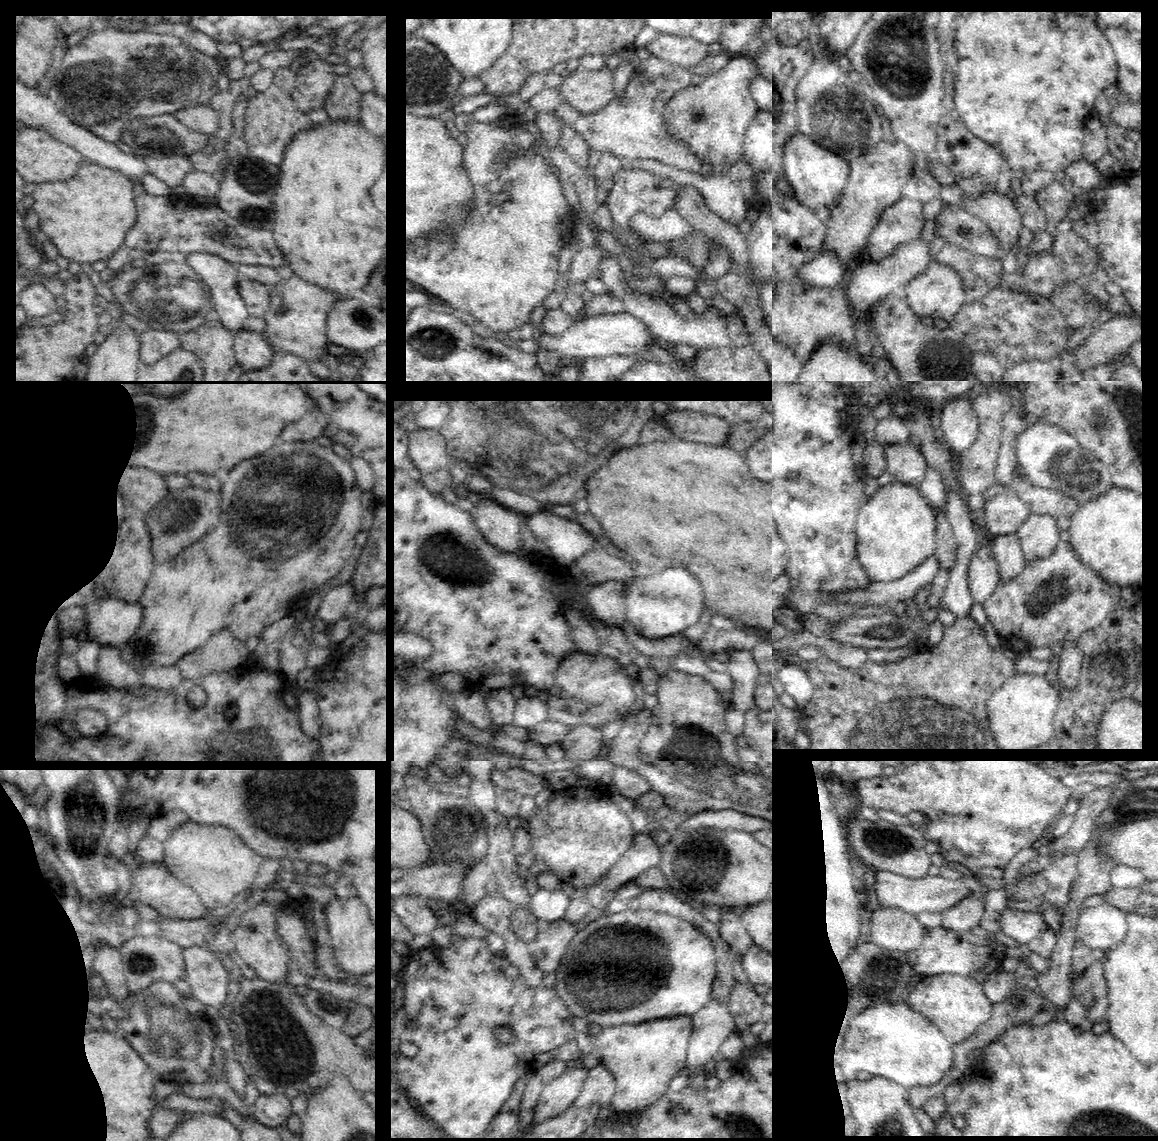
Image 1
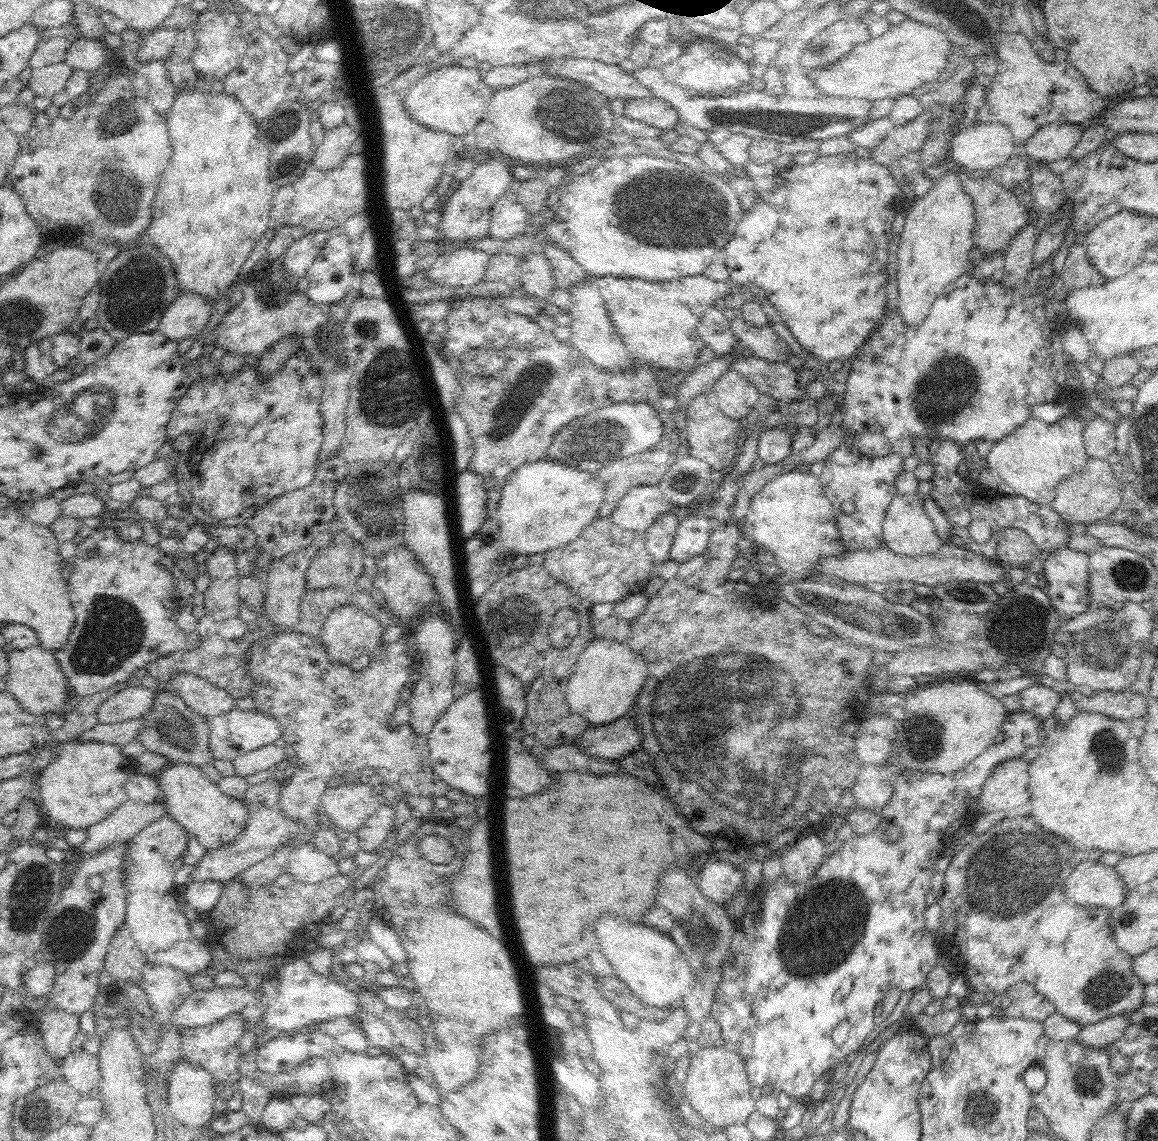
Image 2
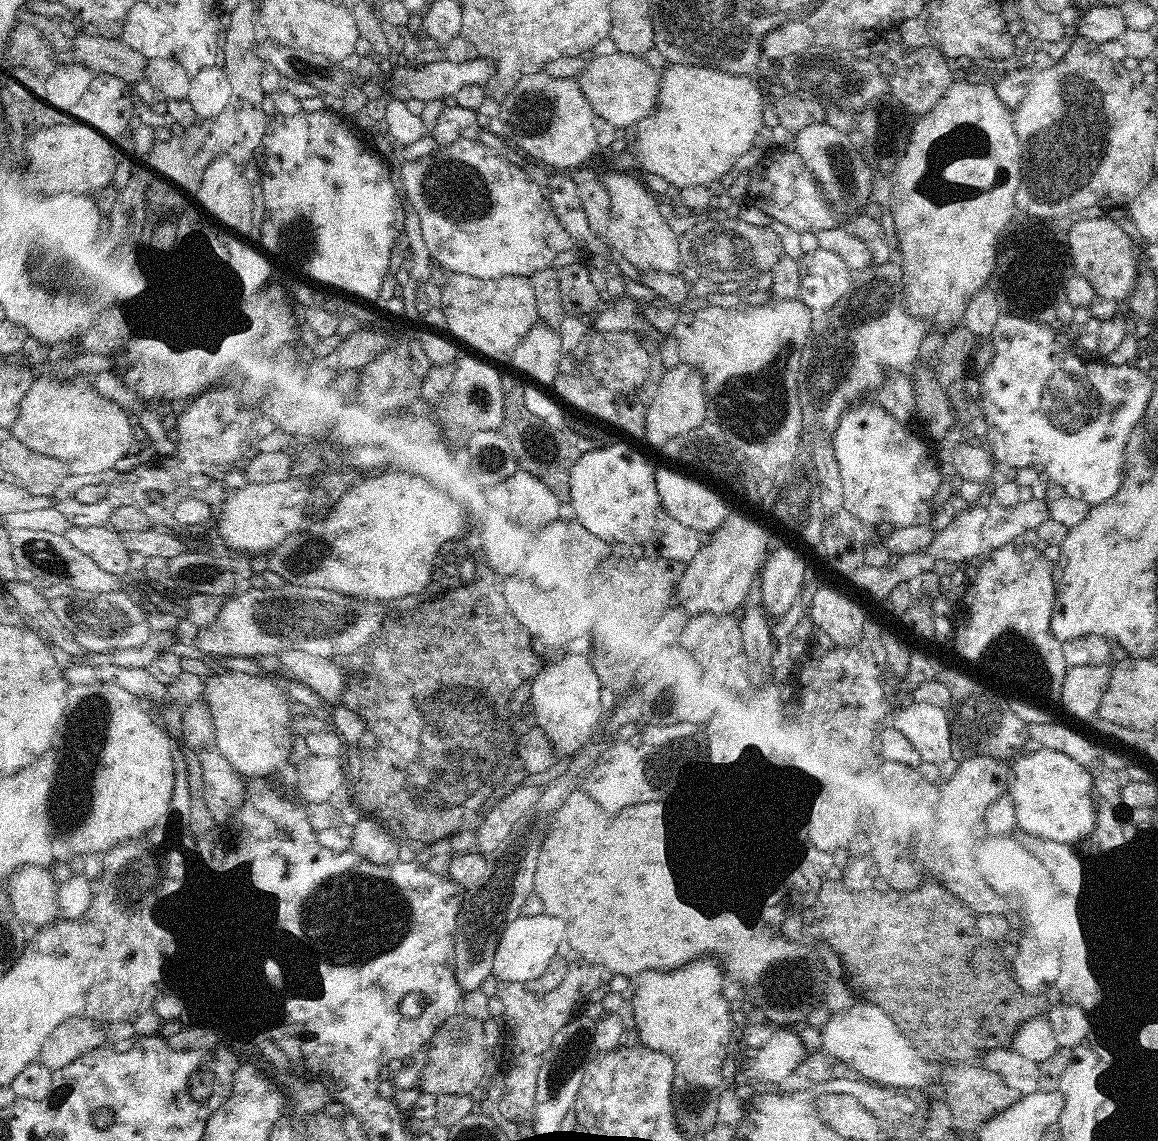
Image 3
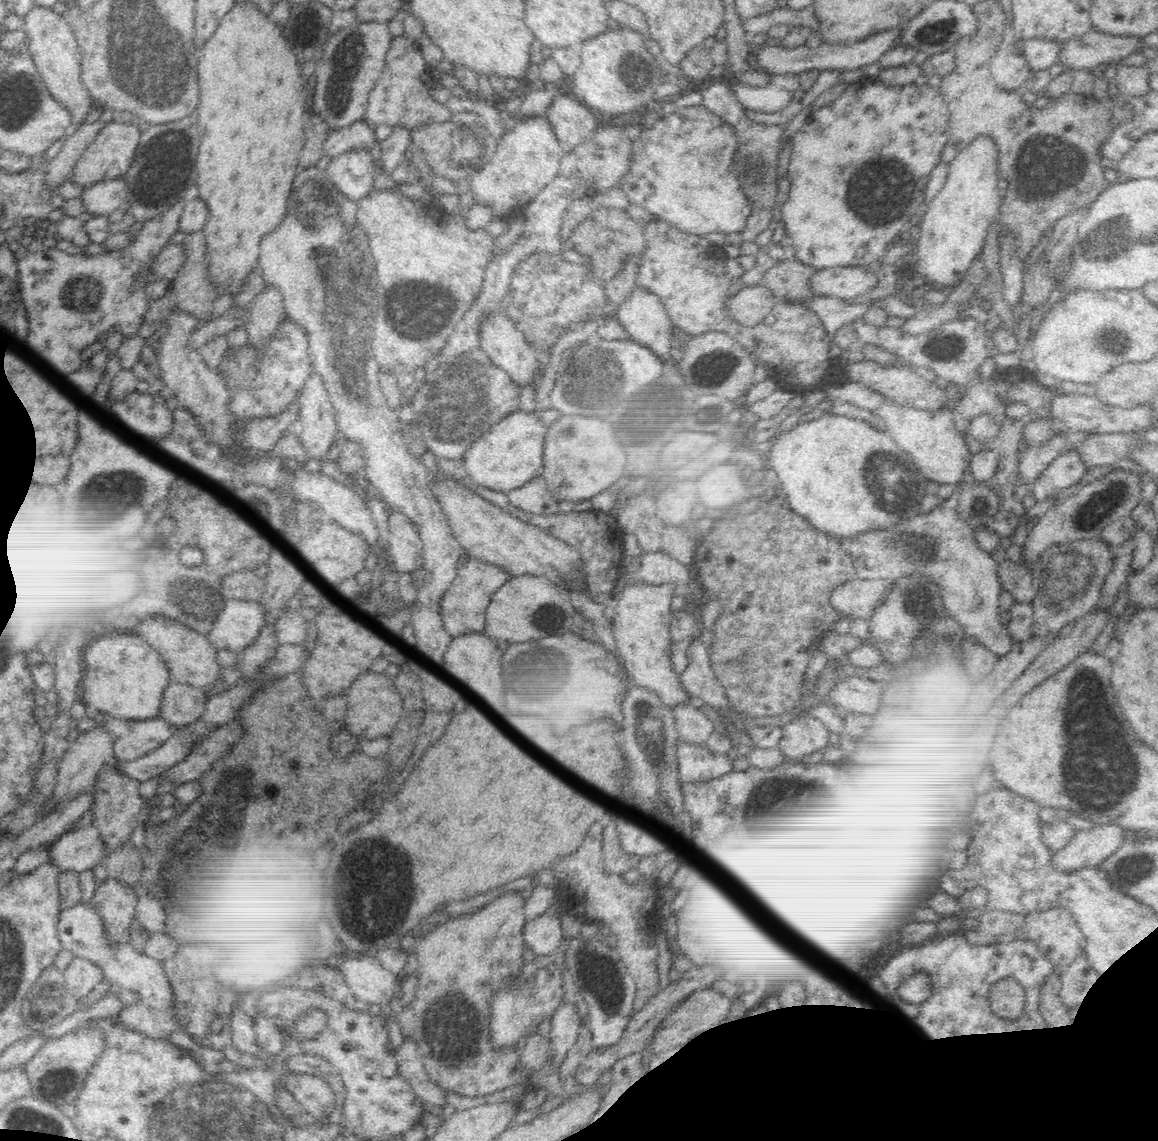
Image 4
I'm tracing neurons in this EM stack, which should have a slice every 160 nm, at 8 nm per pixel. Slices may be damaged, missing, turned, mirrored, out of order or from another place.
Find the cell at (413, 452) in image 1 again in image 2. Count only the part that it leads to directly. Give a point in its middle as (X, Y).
(872, 784)

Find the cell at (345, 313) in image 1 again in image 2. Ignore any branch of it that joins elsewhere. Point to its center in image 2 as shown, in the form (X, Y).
(184, 319)

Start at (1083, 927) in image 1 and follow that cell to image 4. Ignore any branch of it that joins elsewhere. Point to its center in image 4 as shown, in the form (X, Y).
(1010, 72)

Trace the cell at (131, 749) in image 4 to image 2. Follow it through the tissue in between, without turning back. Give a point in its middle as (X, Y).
(150, 858)

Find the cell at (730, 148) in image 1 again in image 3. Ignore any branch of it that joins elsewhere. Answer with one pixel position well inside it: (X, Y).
(979, 781)

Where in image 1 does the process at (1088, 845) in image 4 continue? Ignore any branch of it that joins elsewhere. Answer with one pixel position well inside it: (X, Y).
(145, 490)

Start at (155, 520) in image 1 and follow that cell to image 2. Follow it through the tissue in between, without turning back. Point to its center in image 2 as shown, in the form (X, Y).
(1087, 883)

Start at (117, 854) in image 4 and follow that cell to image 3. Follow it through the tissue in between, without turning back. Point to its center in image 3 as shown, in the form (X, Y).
(1069, 1022)

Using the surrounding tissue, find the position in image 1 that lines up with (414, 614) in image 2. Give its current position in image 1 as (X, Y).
(889, 281)

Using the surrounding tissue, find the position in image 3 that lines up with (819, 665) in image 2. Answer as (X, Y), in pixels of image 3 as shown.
(373, 676)

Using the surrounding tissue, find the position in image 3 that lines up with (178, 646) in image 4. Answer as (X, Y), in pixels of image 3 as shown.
(994, 766)

